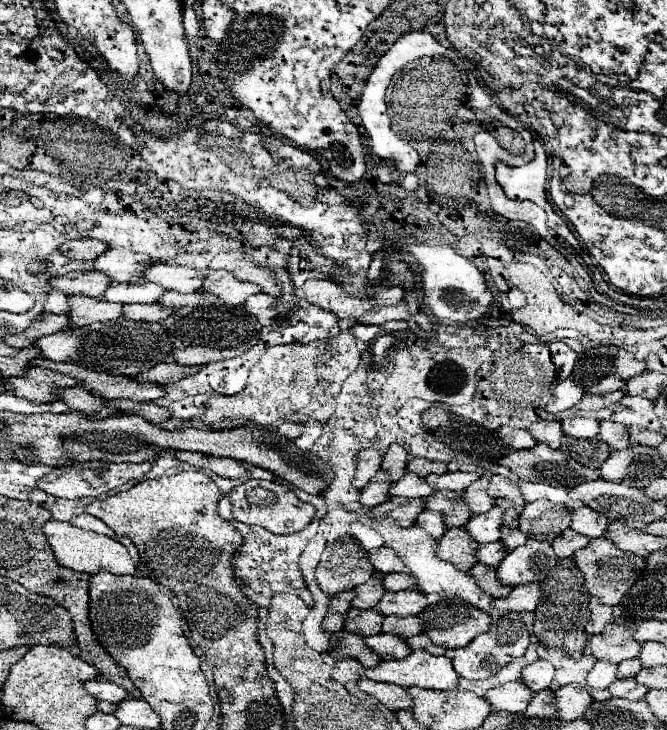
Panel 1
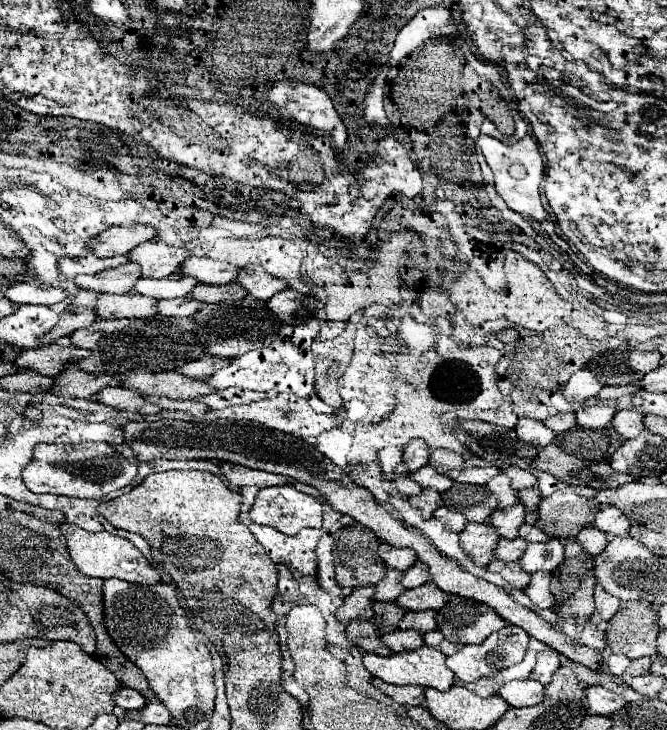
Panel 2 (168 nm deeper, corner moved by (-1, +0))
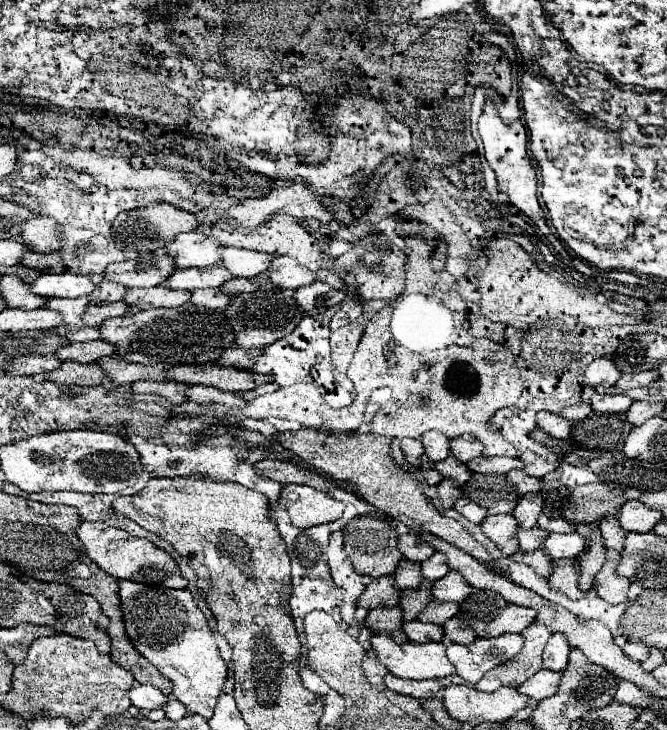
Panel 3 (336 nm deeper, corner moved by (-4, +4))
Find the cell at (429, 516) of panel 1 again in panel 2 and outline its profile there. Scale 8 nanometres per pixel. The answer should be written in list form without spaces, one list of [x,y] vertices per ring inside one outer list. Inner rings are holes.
[[[439,507],[439,509],[435,509],[435,515],[433,515],[435,519],[439,519],[439,521],[443,521],[443,525],[447,525],[447,529],[451,529],[451,531],[455,531],[455,533],[461,533],[463,531],[463,525],[465,525],[465,517],[463,517],[463,513],[459,513],[459,511],[453,511],[453,509],[447,509],[447,507]]]

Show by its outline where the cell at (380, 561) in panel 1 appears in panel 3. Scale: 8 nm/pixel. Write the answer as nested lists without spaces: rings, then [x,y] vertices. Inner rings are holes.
[[[404,533],[404,535],[400,535],[398,549],[402,551],[404,559],[414,561],[414,563],[422,563],[422,561],[430,559],[430,557],[436,553],[432,545],[428,545],[426,541],[418,539],[414,533]]]

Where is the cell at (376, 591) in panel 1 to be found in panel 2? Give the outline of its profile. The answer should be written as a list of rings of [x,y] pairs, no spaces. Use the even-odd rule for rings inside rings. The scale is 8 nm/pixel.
[[[385,569],[385,577],[383,581],[379,581],[375,585],[375,601],[395,601],[405,589],[401,587],[401,571],[397,569]]]

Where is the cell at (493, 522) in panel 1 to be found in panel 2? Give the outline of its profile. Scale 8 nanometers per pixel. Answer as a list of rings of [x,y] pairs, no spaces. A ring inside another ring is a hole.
[[[517,503],[505,511],[491,513],[489,525],[499,533],[501,539],[515,539],[517,529],[523,525],[523,517],[525,517],[525,509],[523,509],[523,505]]]

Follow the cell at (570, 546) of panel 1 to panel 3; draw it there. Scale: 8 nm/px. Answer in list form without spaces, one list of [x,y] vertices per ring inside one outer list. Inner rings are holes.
[[[604,517],[600,523],[600,531],[606,539],[606,547],[610,551],[622,551],[622,545],[624,545],[624,539],[626,539],[626,531],[618,525],[618,519],[616,517]]]

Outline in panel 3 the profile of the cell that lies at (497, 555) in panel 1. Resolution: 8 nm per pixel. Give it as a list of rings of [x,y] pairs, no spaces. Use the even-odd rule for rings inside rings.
[[[532,527],[532,529],[520,529],[518,531],[518,541],[520,541],[520,549],[522,551],[536,551],[542,547],[542,541],[546,541],[548,531],[540,529],[540,527]]]

